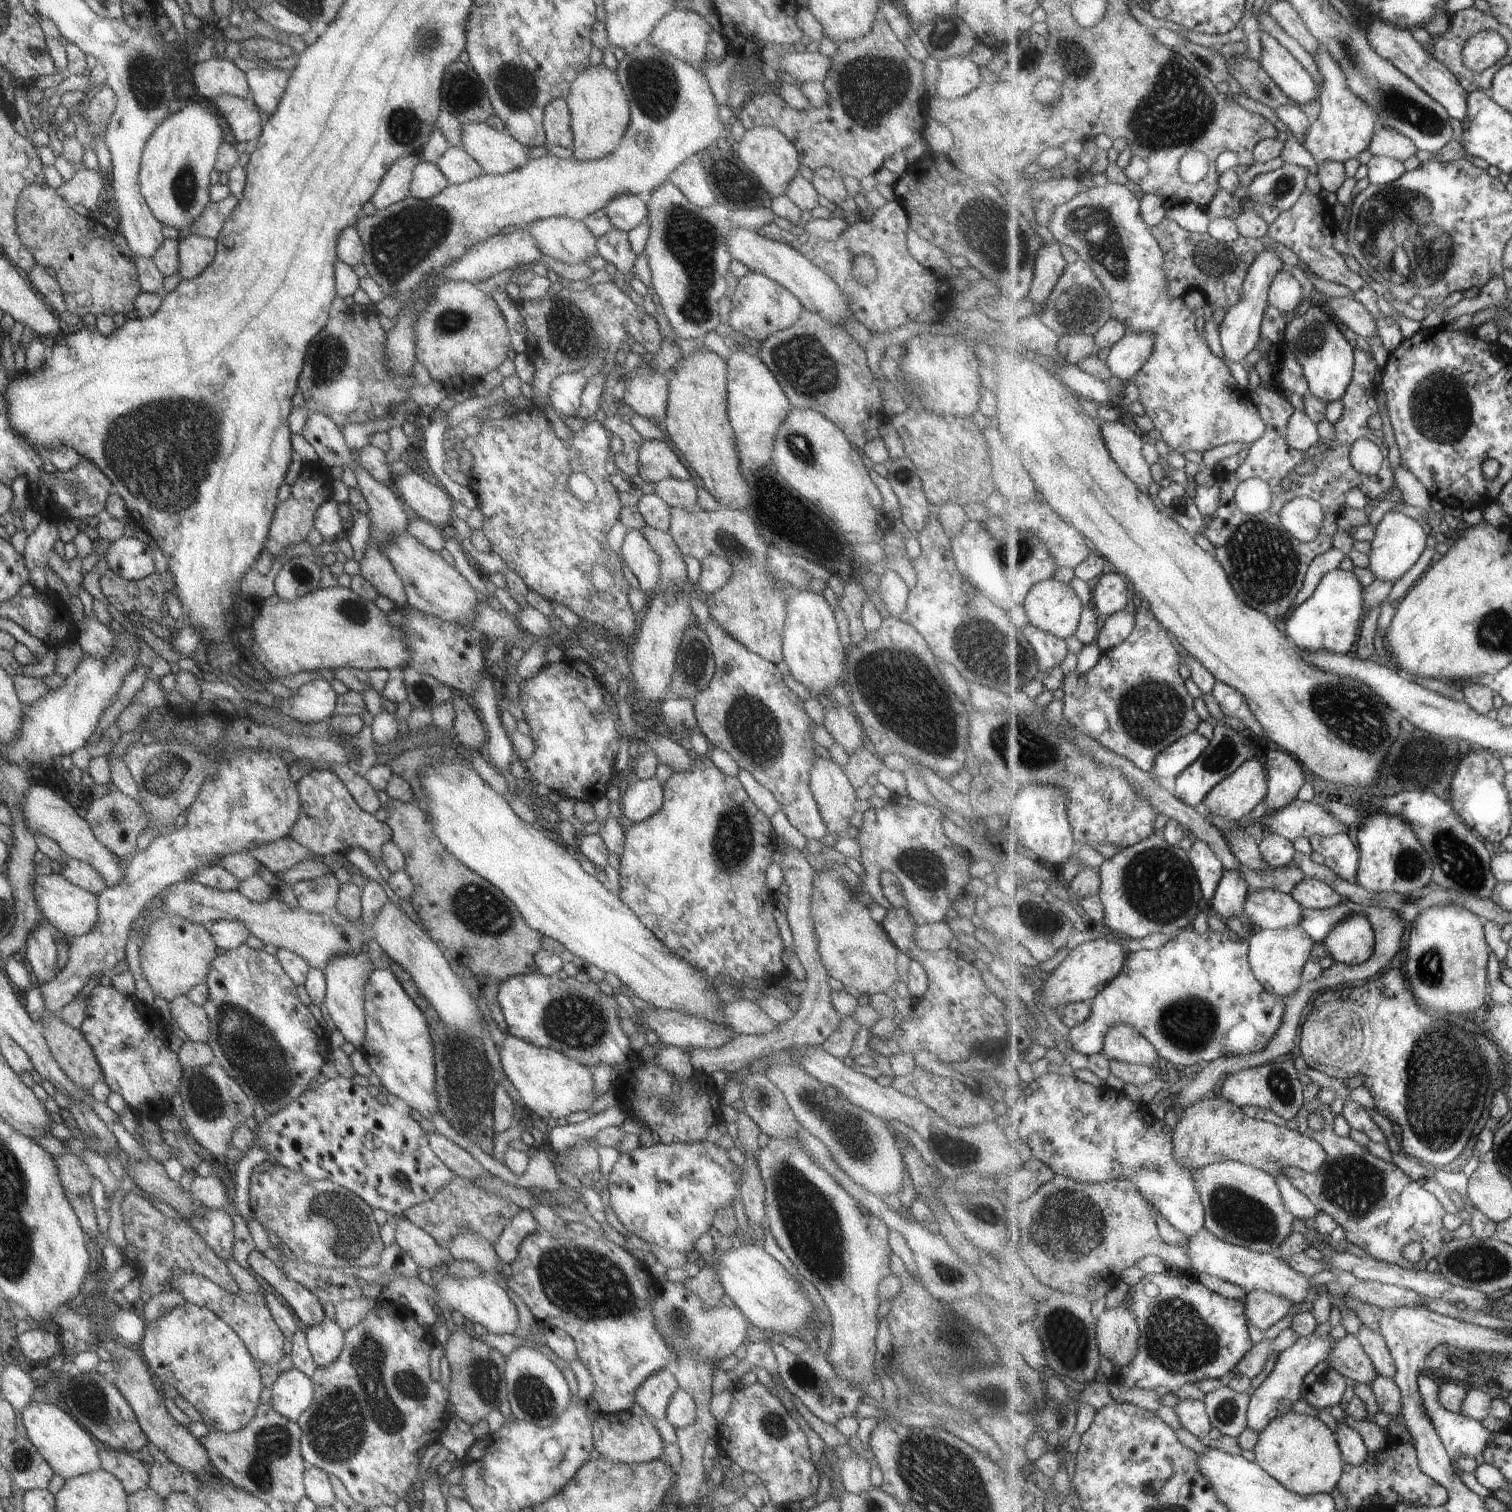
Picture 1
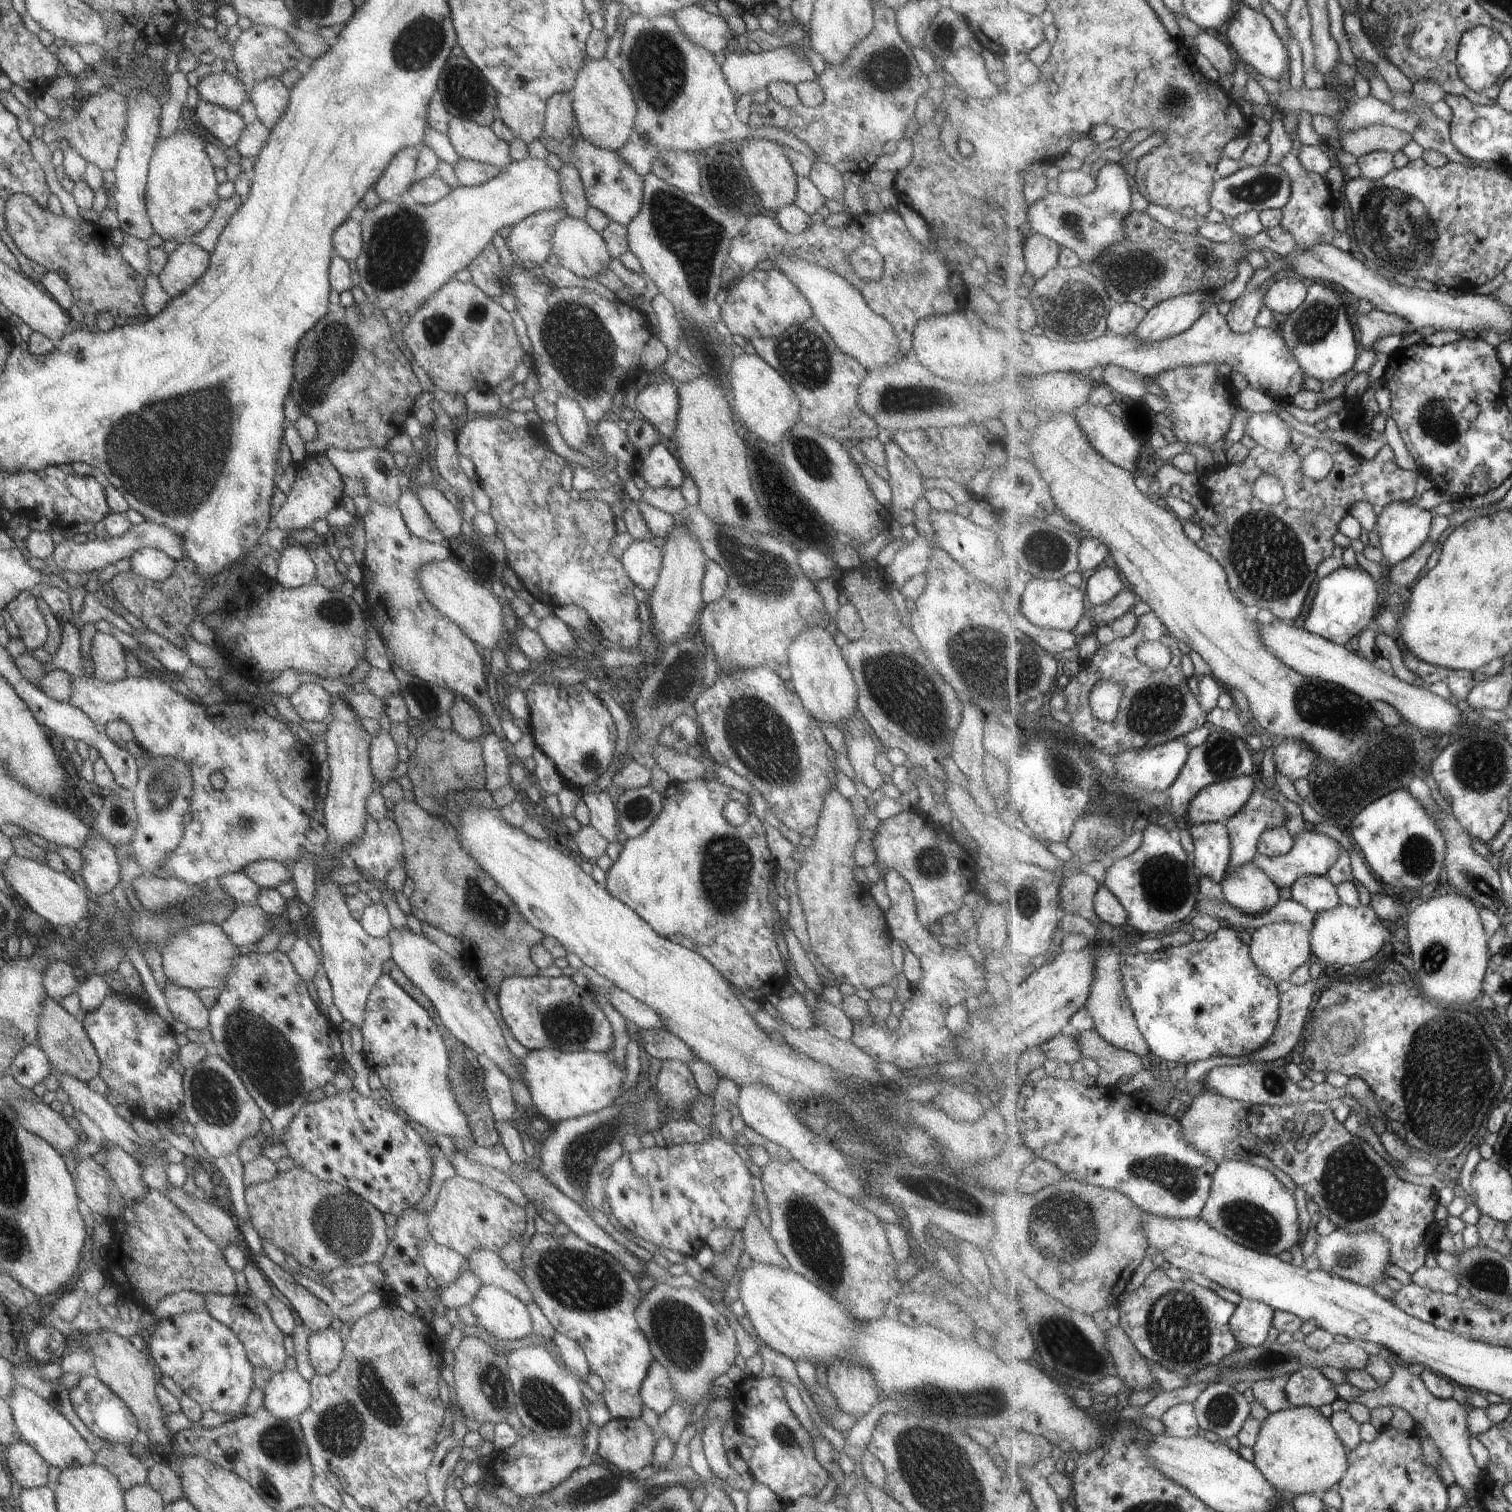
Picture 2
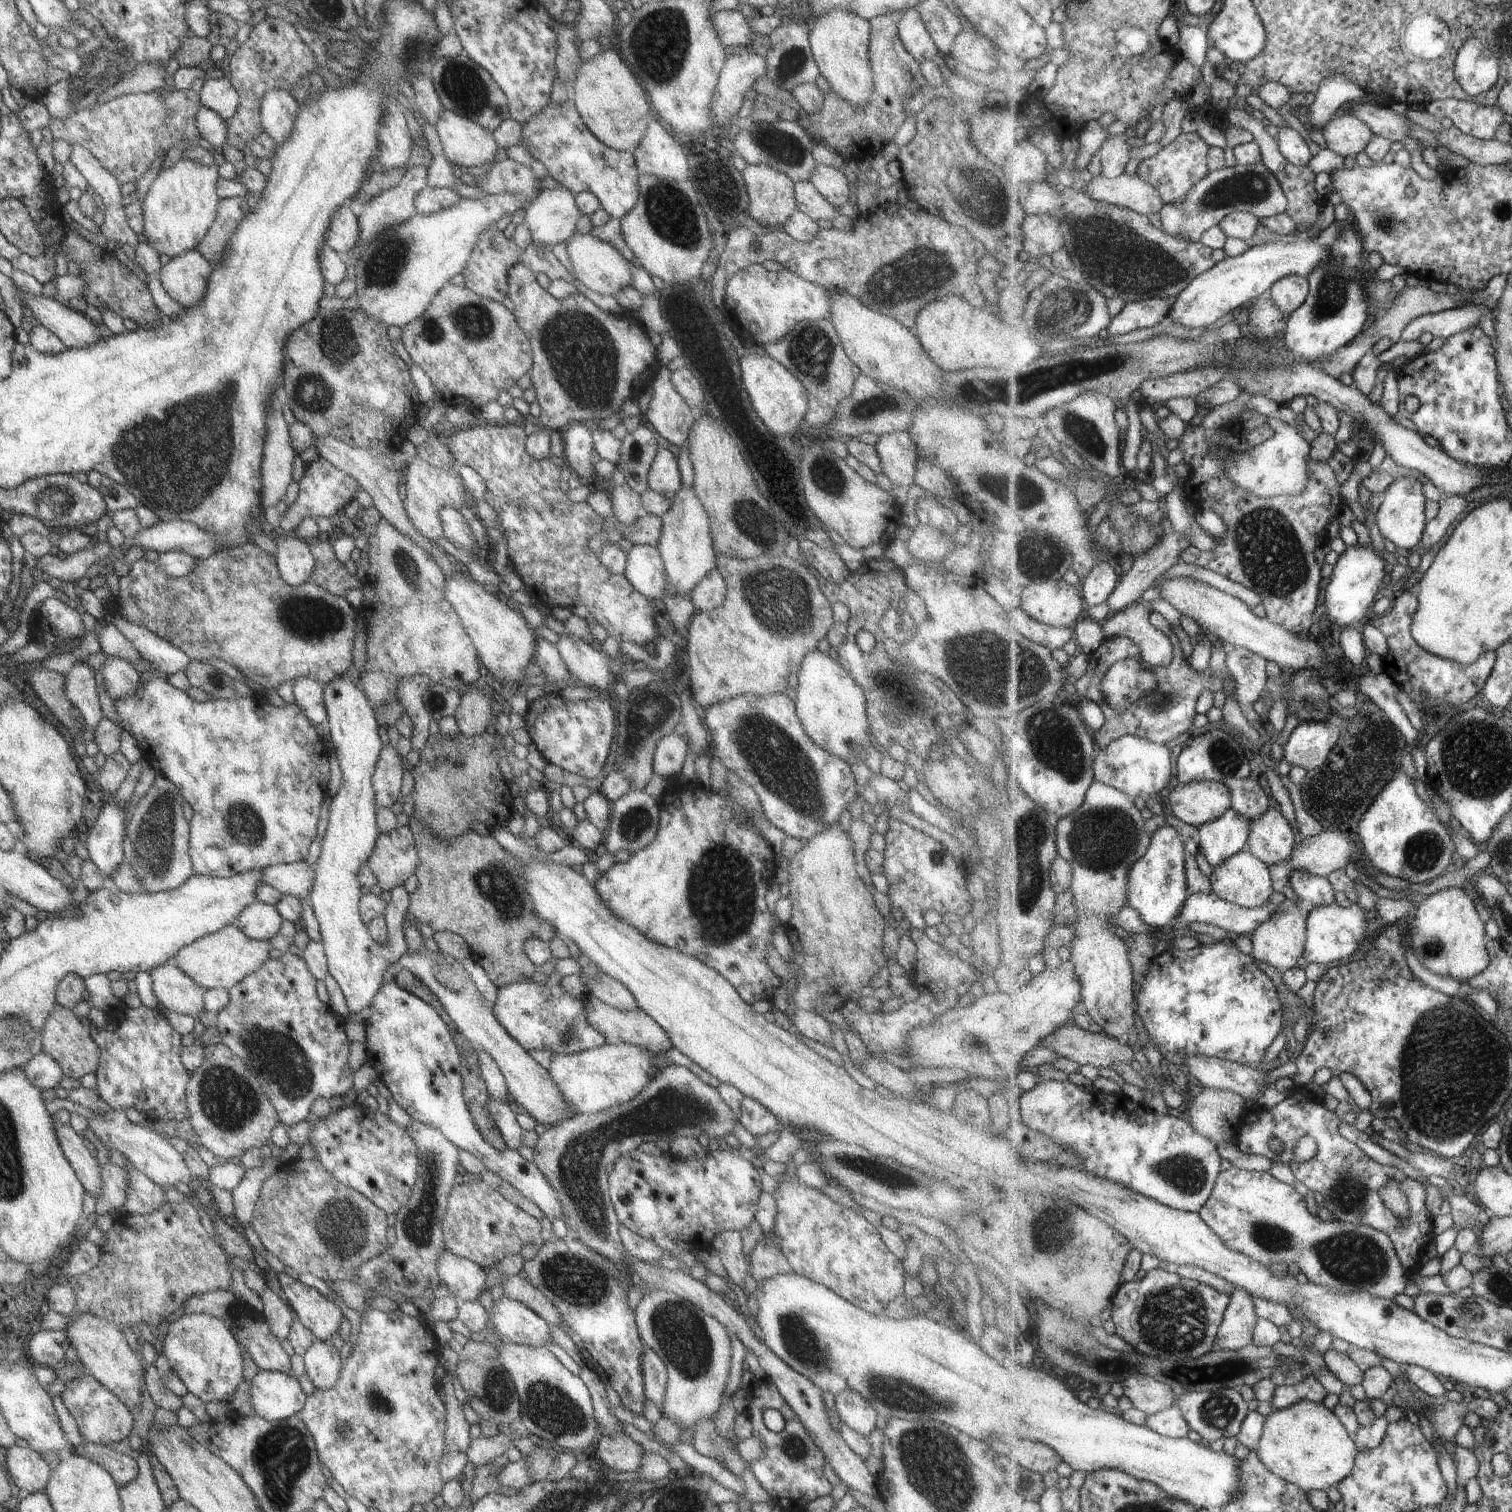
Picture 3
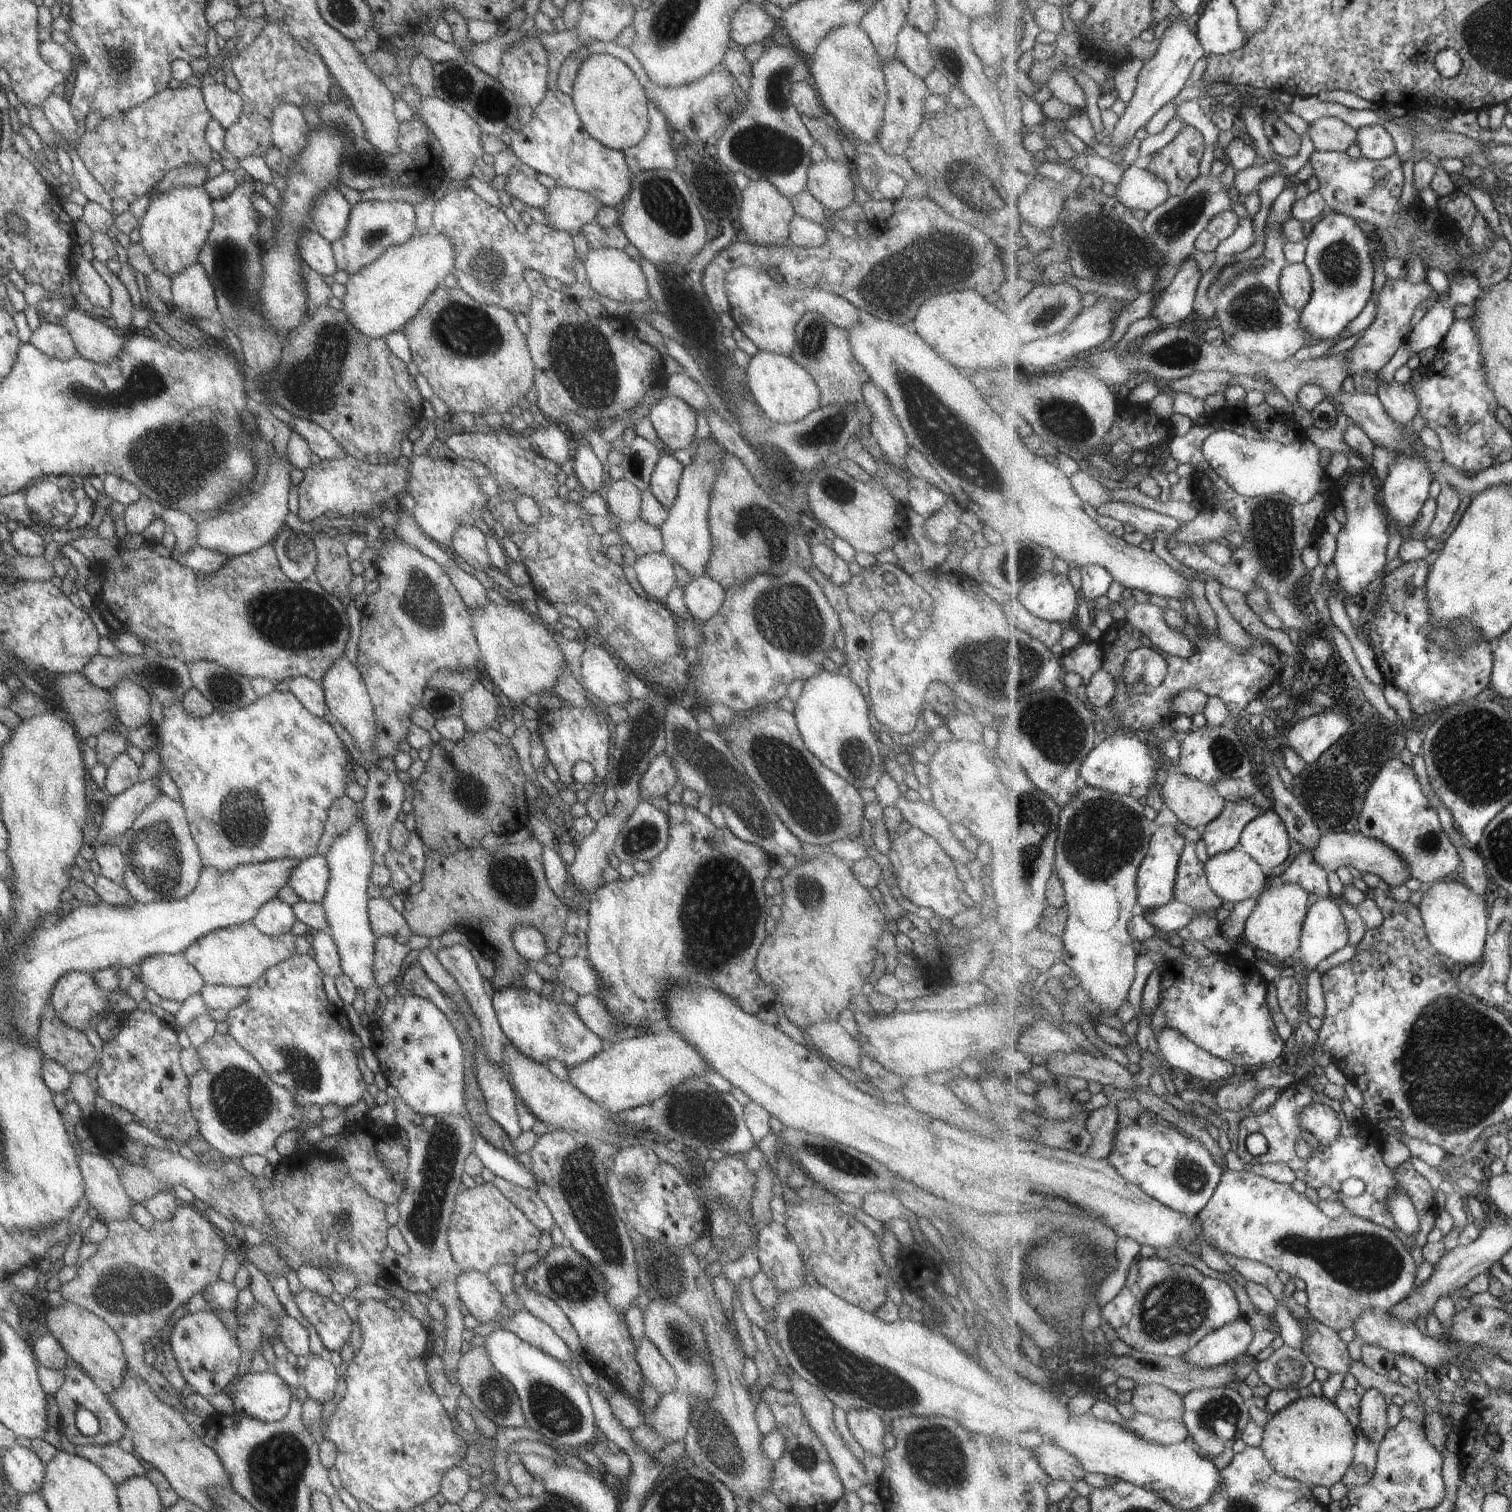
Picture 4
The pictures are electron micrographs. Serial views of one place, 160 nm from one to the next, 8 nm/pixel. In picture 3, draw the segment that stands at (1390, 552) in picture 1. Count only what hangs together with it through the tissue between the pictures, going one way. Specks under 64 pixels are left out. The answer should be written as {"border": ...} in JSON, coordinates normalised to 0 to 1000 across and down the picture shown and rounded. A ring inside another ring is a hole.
{"border":[[[933,316],[923,317],[916,325],[915,331],[911,336],[910,347],[916,359],[921,362],[935,362],[942,356],[942,351],[944,346],[943,342],[942,325],[941,319]]]}

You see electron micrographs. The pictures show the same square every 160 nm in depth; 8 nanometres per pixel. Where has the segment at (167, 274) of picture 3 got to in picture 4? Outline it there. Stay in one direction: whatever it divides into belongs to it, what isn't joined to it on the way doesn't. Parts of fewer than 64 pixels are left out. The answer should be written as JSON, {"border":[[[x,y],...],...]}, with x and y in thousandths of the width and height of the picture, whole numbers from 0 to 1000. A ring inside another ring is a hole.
{"border":[[[131,173],[112,184],[114,202],[124,211],[134,212],[143,205],[140,187]]]}

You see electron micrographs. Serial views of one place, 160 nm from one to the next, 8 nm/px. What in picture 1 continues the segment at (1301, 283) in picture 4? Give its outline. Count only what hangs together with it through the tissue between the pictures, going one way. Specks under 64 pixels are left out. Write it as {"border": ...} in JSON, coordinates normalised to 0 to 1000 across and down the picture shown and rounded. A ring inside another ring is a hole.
{"border":[[[846,179],[840,189],[839,199],[850,208],[856,208],[863,198],[860,187],[853,180]]]}

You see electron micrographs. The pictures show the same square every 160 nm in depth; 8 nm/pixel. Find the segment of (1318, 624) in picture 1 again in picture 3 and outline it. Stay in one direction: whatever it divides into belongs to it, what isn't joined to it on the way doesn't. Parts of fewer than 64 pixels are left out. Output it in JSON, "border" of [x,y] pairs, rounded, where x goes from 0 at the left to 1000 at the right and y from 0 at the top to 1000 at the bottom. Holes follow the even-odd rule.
{"border":[[[905,359],[904,361],[896,360],[886,367],[880,385],[876,390],[876,402],[878,408],[881,413],[886,413],[888,416],[890,414],[902,413],[906,410],[906,405],[908,399],[915,392],[913,386],[917,381],[917,369],[916,365],[912,366],[909,361]]]}

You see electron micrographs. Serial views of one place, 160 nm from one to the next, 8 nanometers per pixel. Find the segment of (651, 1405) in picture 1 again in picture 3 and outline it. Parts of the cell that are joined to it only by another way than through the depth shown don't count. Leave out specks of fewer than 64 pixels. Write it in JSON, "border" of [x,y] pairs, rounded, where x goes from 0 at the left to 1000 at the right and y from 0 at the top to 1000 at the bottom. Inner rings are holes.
{"border":[[[427,892],[423,897],[423,904],[426,924],[436,931],[440,917],[440,903],[431,892]]]}

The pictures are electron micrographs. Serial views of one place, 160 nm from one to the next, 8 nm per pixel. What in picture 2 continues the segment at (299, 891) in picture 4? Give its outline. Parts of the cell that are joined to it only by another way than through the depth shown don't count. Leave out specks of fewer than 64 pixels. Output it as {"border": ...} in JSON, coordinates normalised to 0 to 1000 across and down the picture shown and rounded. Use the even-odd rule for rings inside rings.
{"border":[[[177,568],[167,569],[163,573],[160,574],[159,577],[170,586],[176,588],[182,588],[186,583],[192,583],[192,576],[190,572]]]}

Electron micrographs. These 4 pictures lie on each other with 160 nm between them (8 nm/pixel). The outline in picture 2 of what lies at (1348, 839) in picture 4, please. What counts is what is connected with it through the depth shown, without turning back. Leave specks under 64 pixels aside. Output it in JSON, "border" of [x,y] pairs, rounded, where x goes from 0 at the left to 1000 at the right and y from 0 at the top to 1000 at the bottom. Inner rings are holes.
{"border":[[[860,550],[856,552],[856,559],[850,566],[839,567],[831,565],[829,569],[834,573],[847,587],[854,587],[855,584],[861,579],[871,579],[878,580],[878,577],[884,573],[886,568],[886,559],[880,553],[872,550]]]}

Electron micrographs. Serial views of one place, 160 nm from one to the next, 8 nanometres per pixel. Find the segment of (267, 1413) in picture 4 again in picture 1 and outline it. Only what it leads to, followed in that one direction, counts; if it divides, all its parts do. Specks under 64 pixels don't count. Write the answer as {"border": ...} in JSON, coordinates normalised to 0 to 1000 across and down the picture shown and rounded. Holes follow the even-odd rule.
{"border":[[[192,904],[185,907],[179,915],[178,927],[183,935],[196,940],[199,934],[205,929],[207,920],[205,911]]]}

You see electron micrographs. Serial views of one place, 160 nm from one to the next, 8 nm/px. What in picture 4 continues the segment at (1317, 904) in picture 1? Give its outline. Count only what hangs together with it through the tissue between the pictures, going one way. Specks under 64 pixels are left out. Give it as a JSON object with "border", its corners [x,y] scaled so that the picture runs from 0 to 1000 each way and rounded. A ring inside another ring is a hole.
{"border":[[[858,561],[854,571],[847,578],[846,583],[860,585],[866,591],[876,594],[880,593],[878,577],[868,563]]]}

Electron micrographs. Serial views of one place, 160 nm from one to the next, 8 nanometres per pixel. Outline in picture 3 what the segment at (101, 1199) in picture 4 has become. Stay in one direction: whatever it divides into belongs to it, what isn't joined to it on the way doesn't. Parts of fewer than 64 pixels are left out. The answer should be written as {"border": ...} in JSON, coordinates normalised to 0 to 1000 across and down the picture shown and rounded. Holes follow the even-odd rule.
{"border":[[[36,742],[36,745],[41,763],[48,773],[52,783],[60,792],[64,792],[66,788],[67,780],[66,771],[63,768],[63,765],[60,765],[56,757],[55,757],[55,753],[52,753],[46,744],[41,745]]]}

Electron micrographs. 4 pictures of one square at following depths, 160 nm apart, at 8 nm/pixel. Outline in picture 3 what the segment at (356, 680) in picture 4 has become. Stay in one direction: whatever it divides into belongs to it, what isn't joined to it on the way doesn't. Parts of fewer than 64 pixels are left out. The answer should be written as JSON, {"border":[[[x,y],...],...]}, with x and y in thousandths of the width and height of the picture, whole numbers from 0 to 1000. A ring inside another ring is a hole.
{"border":[[[228,446],[214,452],[213,462],[220,493],[218,497],[222,498],[226,514],[223,524],[216,533],[216,546],[212,555],[211,566],[208,570],[208,583],[202,596],[210,610],[217,644],[222,647],[230,669],[235,670],[245,663],[253,651],[252,646],[258,638],[253,632],[263,631],[264,634],[269,629],[266,610],[271,591],[265,585],[257,589],[259,594],[253,604],[255,610],[256,622],[253,624],[247,622],[237,605],[239,585],[236,579],[247,563],[247,557],[251,551],[245,518],[253,493],[249,486],[251,479],[240,457],[237,456]]]}

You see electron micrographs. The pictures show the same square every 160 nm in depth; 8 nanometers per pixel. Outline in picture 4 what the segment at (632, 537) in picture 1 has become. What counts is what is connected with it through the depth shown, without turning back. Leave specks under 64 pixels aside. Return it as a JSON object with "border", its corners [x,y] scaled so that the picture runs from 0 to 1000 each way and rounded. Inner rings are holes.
{"border":[[[438,365],[421,368],[418,376],[427,394],[437,399],[446,388],[444,372]]]}

